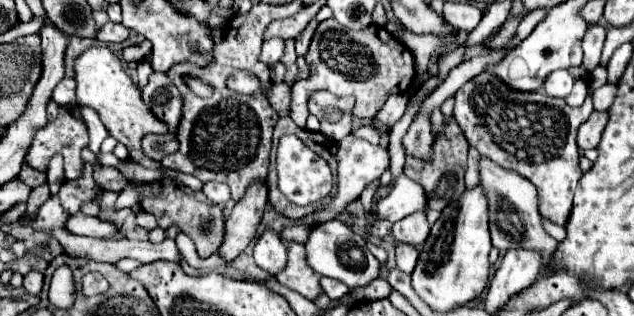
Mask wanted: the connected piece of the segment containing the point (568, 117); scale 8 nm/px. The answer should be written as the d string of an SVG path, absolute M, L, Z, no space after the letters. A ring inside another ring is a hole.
M485 71L477 77L473 77L467 85L463 85L455 93L455 119L459 127L463 129L467 141L471 147L475 147L481 155L491 157L495 163L515 169L519 175L529 179L537 187L537 199L539 199L539 211L541 215L549 217L557 225L565 225L567 213L573 205L573 193L577 187L579 177L583 171L579 169L579 147L577 147L577 129L593 111L593 93L587 95L585 103L581 107L569 107L565 99L549 97L541 91L517 91L509 85L503 85L499 77Z

